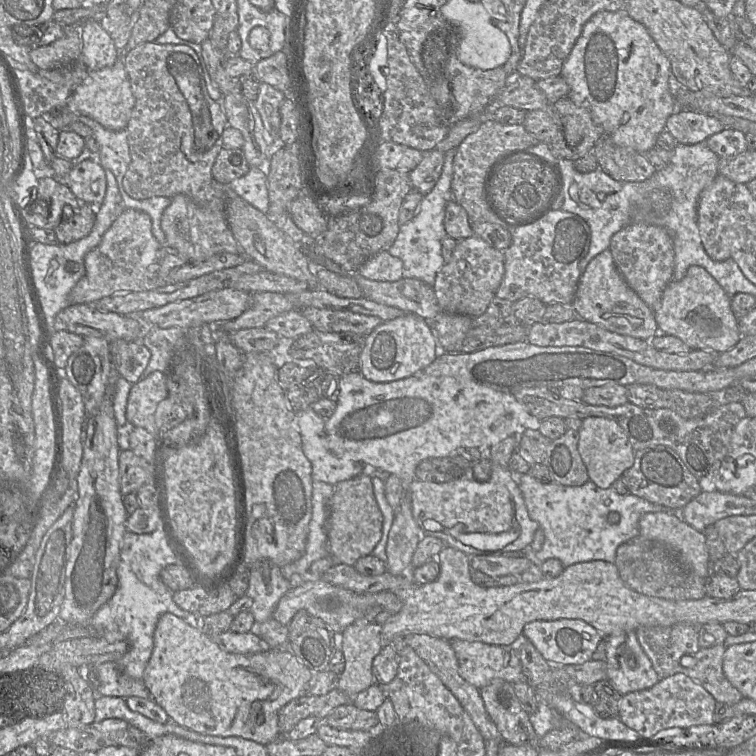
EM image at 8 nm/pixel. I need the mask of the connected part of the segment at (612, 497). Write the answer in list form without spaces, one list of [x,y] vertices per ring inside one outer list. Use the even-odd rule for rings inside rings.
[[[529,473],[513,474],[524,497],[529,517],[537,522],[544,532],[542,548],[534,554],[536,559],[541,562],[552,558],[558,559],[565,568],[594,560],[615,564],[618,547],[640,535],[639,520],[642,515],[661,511],[676,512],[631,493],[621,495],[612,486],[601,489],[591,480],[581,486],[564,486],[554,481],[541,483]],[[611,512],[620,515],[620,520],[615,525],[609,524],[607,520]]]

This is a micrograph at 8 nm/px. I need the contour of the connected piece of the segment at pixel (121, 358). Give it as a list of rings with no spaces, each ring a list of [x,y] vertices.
[[[114,341],[116,348],[116,369],[121,377],[131,384],[137,383],[145,371],[150,357],[150,350],[141,342]]]

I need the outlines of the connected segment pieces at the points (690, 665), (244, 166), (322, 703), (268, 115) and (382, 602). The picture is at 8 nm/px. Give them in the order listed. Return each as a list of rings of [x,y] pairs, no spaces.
[[[724,644],[700,648],[694,655],[684,655],[680,662],[685,667],[685,675],[698,682],[717,702],[735,705],[743,696],[723,672],[725,650]]]
[[[223,147],[212,167],[214,179],[221,184],[229,184],[248,173],[250,166],[243,149]]]
[[[338,688],[321,696],[303,694],[279,710],[280,734],[286,736],[300,720],[307,717],[324,720],[338,706],[352,703],[353,698]]]
[[[261,82],[258,97],[254,102],[263,121],[265,130],[273,138],[273,149],[282,145],[279,136],[281,123],[280,106],[285,98],[285,94],[282,91],[268,83]]]
[[[319,579],[292,586],[279,600],[273,617],[280,624],[288,626],[298,611],[305,610],[313,617],[320,619],[331,631],[341,635],[348,626],[364,617],[364,620],[381,625],[391,616],[397,614],[401,608],[402,602],[393,591],[357,594]]]

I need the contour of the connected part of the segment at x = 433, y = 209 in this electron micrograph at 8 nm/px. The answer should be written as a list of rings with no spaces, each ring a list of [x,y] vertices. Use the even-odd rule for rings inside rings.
[[[451,149],[445,152],[443,169],[439,180],[434,188],[429,193],[424,195],[416,215],[410,221],[400,226],[397,238],[388,250],[389,254],[399,258],[403,262],[403,277],[416,278],[431,286],[433,286],[435,282],[437,272],[445,264],[441,247],[442,240],[447,236],[444,227],[445,206],[449,201],[453,200],[451,182],[453,177],[453,159],[455,153],[456,149]]]

